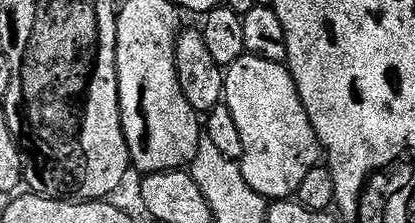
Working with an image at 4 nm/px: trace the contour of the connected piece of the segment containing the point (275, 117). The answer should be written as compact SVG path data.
M243 54L225 69L224 108L230 111L230 120L234 123L239 138L242 139L240 163L244 182L248 182L248 186L252 186L256 194L265 196L270 202L293 197L298 191L300 182L304 182L308 170L319 167L320 145L289 67L286 64L272 62L268 58Z

